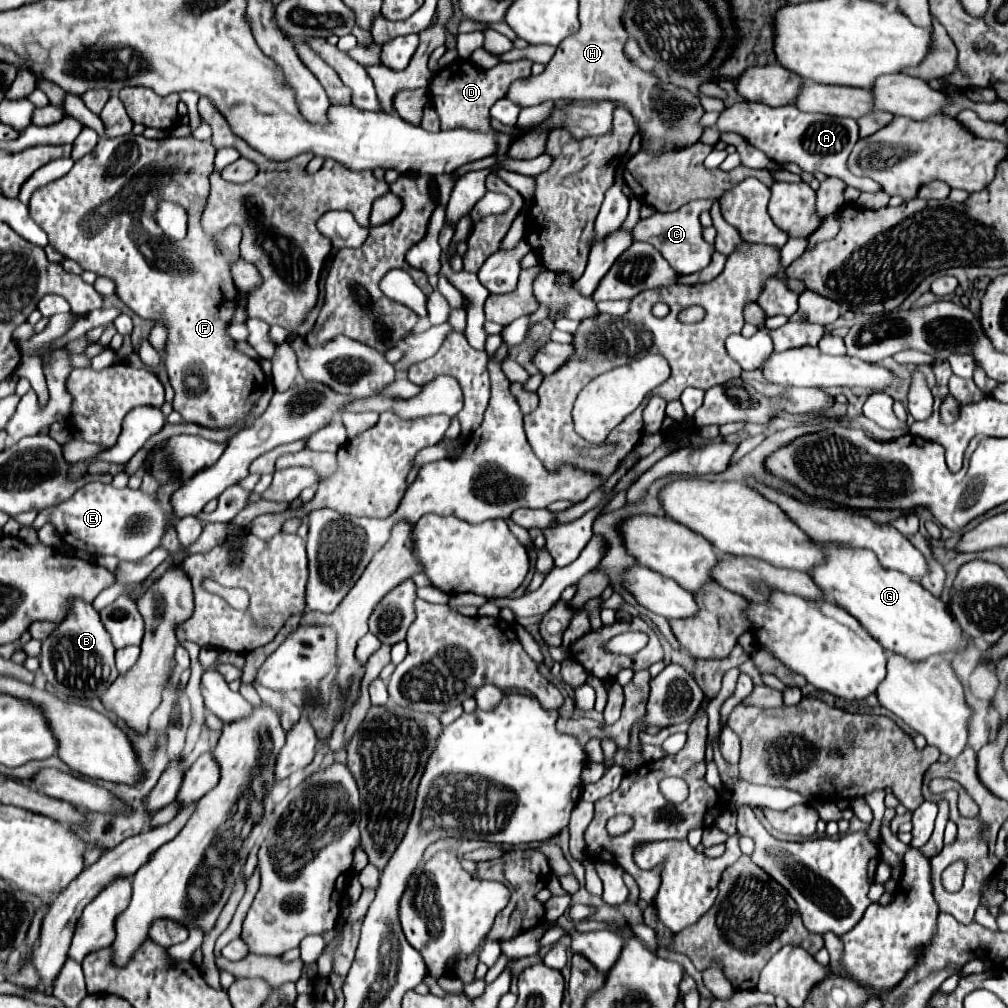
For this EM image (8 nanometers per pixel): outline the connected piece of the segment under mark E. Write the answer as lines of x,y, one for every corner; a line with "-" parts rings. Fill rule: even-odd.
175,478
161,484
155,496
143,490
87,482
87,486
77,490
69,500
41,510
33,522
33,528
39,530
45,524
53,524
61,540
71,548
83,548
93,556
117,556
125,562
139,562
161,546
165,532
175,524
177,516
171,508
171,494
177,492
185,482
187,478

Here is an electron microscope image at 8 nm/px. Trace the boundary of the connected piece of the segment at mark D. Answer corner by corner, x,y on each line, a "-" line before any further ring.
457,58
453,64
439,70
431,80
431,100
441,118
441,130
451,128
471,128
471,130
493,130
489,124
489,108
507,94
509,86
519,80
531,76
531,60
517,62
501,62
495,68
481,70
471,60

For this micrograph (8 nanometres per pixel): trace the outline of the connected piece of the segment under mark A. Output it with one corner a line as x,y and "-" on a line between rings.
737,102
721,112
717,128
719,132
735,132
743,136
749,144
765,152
775,162
795,162
803,168
803,172
823,172
827,176
843,178
849,186
855,186
863,192
883,190
877,182
869,178
857,178
847,170
847,158
851,154
851,148
859,140
857,122
851,118
839,118
829,114
803,114
791,104
771,108
757,102

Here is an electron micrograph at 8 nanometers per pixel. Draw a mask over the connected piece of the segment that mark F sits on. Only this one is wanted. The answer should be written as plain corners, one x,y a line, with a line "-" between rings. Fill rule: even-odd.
99,138
91,154
75,162
69,174
53,180
31,196
31,218
45,230
49,244
65,258
75,260
83,270
91,270
97,276
107,276
115,282
117,298
145,320
161,322
167,328
165,342
165,370
175,390
173,410
177,410
187,422
201,426
231,426
243,418
261,396
265,386
265,374
257,360
235,348
235,340
227,334
237,304
237,286
231,276
231,264
239,260
239,226
229,226
217,238
205,236
201,228
201,214
209,196
209,176
213,174
215,148
211,142
187,138
161,138
131,142
133,138
-
131,148
143,148
141,156
131,160
-
161,200
177,202
189,214
189,232
185,240
171,240
155,222
155,210

